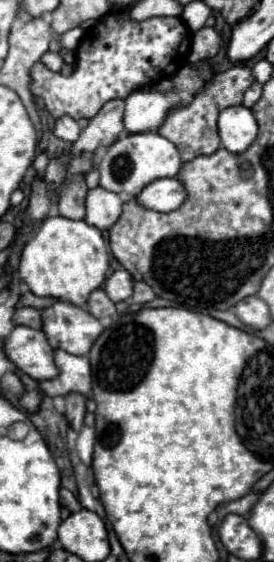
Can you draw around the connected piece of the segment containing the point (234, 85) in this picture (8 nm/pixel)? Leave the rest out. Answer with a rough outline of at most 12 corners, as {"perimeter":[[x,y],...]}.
{"perimeter":[[247,65],[215,73],[189,105],[175,107],[159,135],[181,161],[219,149],[217,115],[241,105]]}

